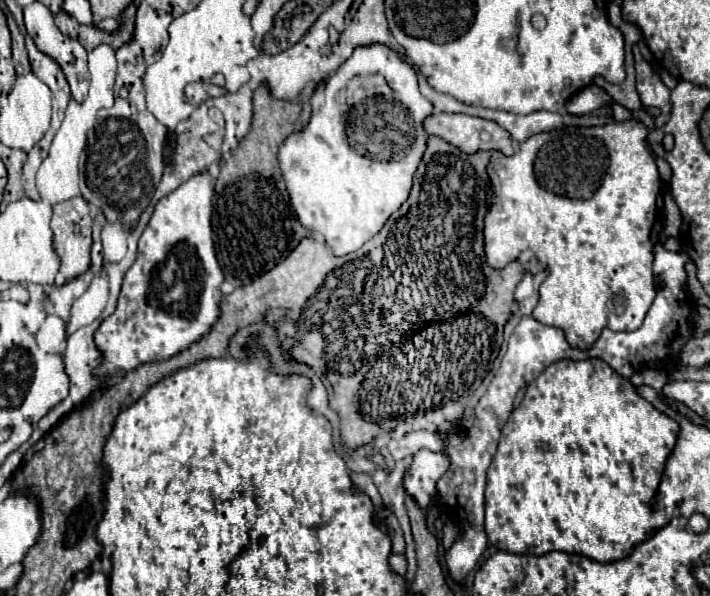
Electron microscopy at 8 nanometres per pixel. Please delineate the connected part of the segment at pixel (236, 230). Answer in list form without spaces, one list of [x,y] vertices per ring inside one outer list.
[[[263,83],[253,93],[251,131],[247,133],[247,137],[237,147],[237,153],[243,159],[229,159],[221,167],[221,173],[219,173],[217,183],[215,183],[215,197],[213,197],[213,207],[215,207],[213,219],[211,219],[213,221],[213,235],[215,235],[213,239],[215,239],[217,259],[219,259],[223,273],[225,273],[225,279],[229,283],[233,283],[235,287],[247,285],[255,277],[267,273],[277,263],[281,263],[299,245],[301,239],[311,237],[311,231],[307,231],[299,223],[299,219],[295,217],[295,211],[291,209],[287,189],[285,189],[285,181],[281,177],[281,167],[279,167],[279,161],[277,161],[279,145],[285,141],[287,135],[291,135],[293,131],[299,131],[309,121],[309,115],[311,115],[311,101],[293,103],[293,101],[275,99],[269,91],[267,83]]]

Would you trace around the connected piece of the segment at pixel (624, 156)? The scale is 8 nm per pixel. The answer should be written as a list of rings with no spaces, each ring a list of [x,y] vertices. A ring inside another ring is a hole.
[[[629,119],[623,123],[607,123],[601,127],[561,127],[561,129],[551,129],[545,133],[537,133],[533,137],[529,137],[527,141],[523,141],[519,145],[519,151],[511,157],[497,157],[487,165],[487,173],[491,179],[491,189],[493,189],[493,201],[489,207],[489,213],[485,215],[485,223],[483,223],[483,237],[485,237],[485,257],[489,261],[491,269],[503,269],[507,263],[515,261],[525,249],[531,249],[537,257],[537,261],[541,265],[545,265],[547,269],[547,279],[543,281],[539,293],[539,305],[533,309],[533,317],[537,321],[541,321],[543,325],[553,325],[563,329],[567,341],[571,347],[579,347],[579,349],[589,349],[597,337],[601,335],[601,331],[613,329],[613,331],[633,331],[641,327],[641,321],[645,319],[645,313],[649,311],[649,305],[653,303],[655,297],[655,287],[653,287],[653,249],[659,243],[659,236],[663,231],[663,199],[661,199],[661,181],[659,181],[659,171],[657,171],[657,163],[655,159],[649,155],[647,151],[647,127],[637,121],[637,119]],[[621,299],[621,307],[623,313],[617,313],[617,309],[613,309],[613,301]]]

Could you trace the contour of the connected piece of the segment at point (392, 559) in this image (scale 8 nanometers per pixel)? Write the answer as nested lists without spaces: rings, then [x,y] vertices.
[[[391,553],[389,556],[389,565],[395,573],[405,576],[407,570],[407,560],[404,554]]]

